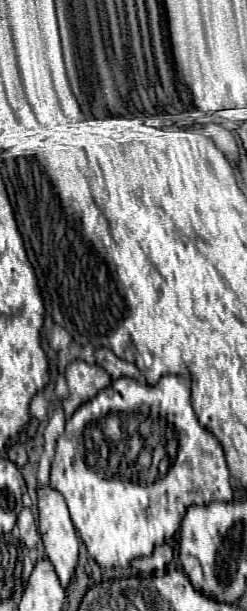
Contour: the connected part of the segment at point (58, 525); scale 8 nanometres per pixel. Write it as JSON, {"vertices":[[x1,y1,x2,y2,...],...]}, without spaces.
{"vertices":[[52,487,38,489,38,511,40,511,40,515,38,515,38,529,40,529,42,541,44,541,46,557,52,561,62,587,68,587,72,577,74,577,76,565,78,565,78,549,80,549,80,545,78,545,78,535,74,531,74,525,70,521,70,513,68,513,66,501]]}

